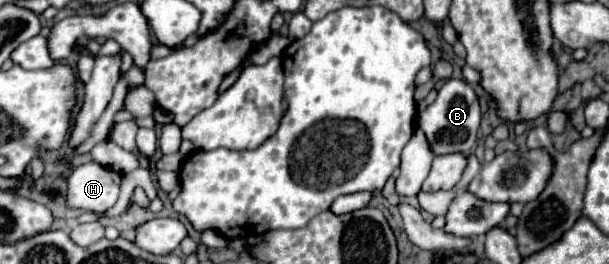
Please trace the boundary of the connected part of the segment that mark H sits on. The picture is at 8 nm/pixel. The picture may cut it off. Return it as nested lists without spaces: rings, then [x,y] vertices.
[[[95,161],[75,167],[67,179],[65,203],[71,209],[103,213],[117,203],[121,175]]]

